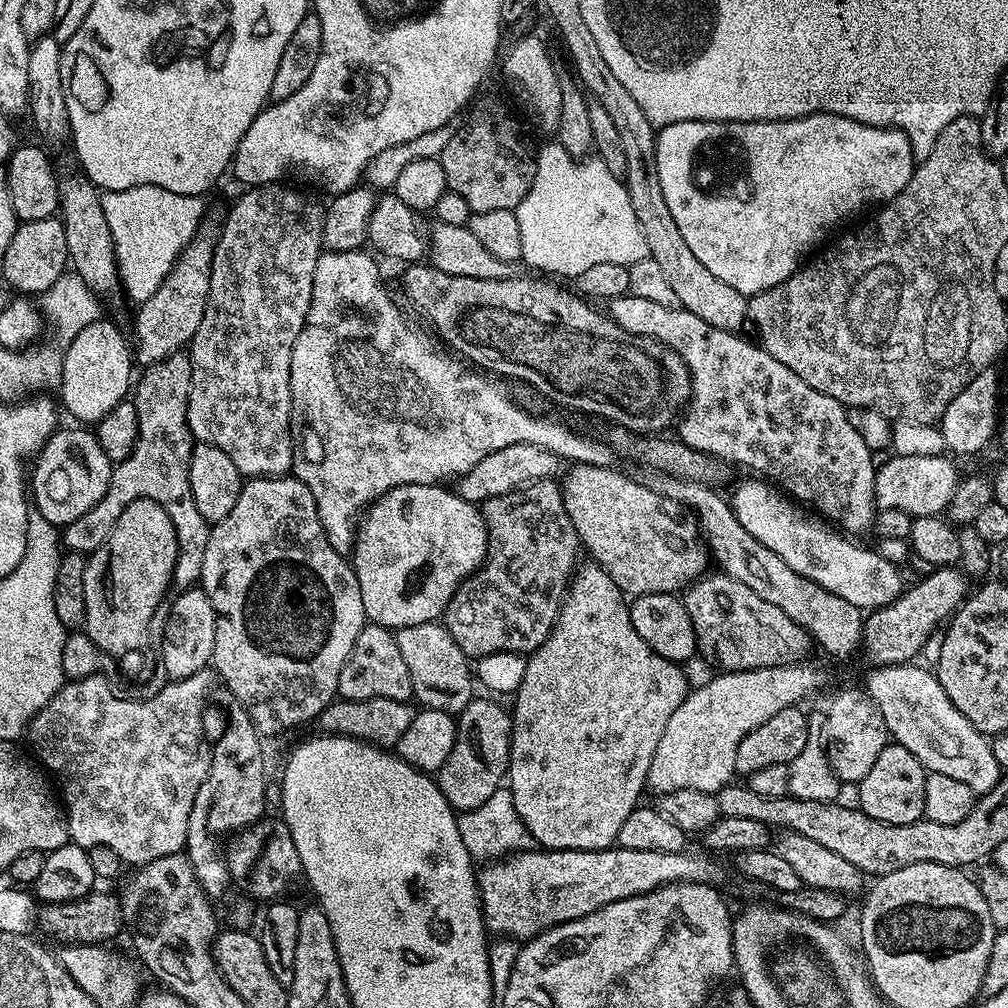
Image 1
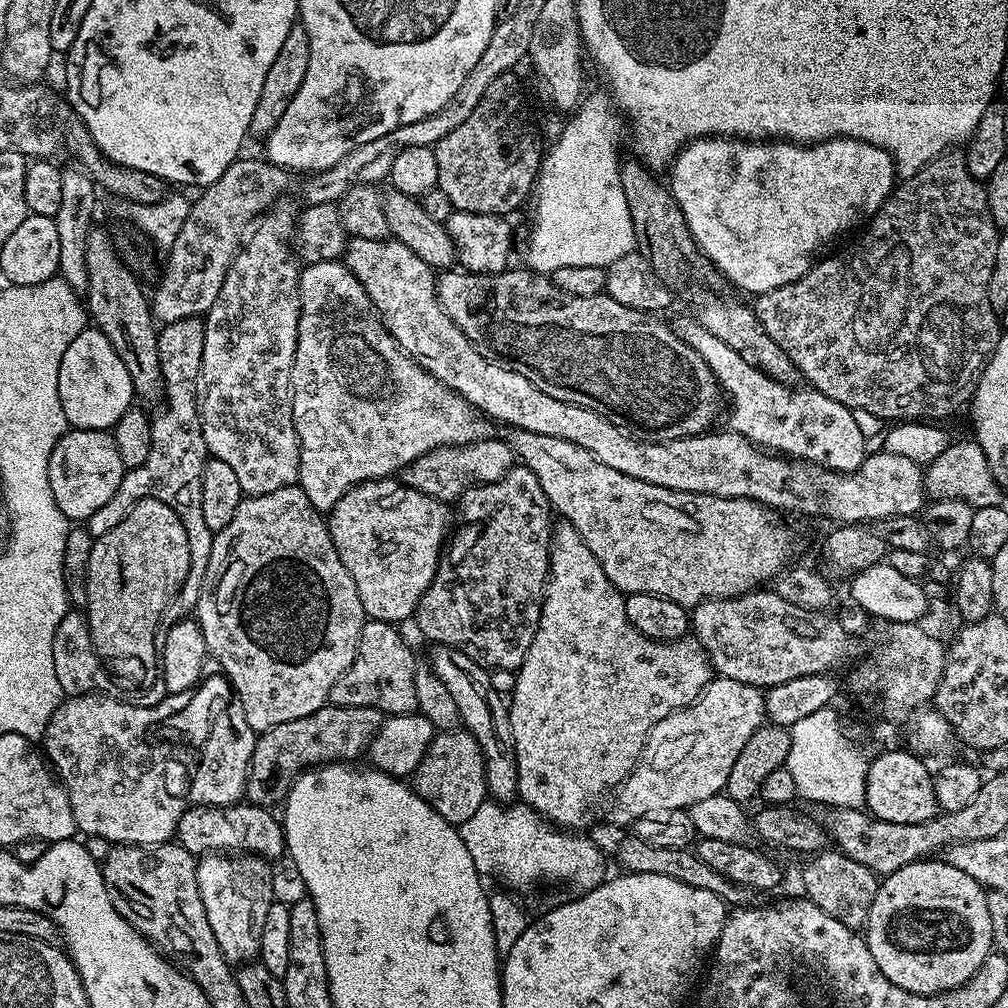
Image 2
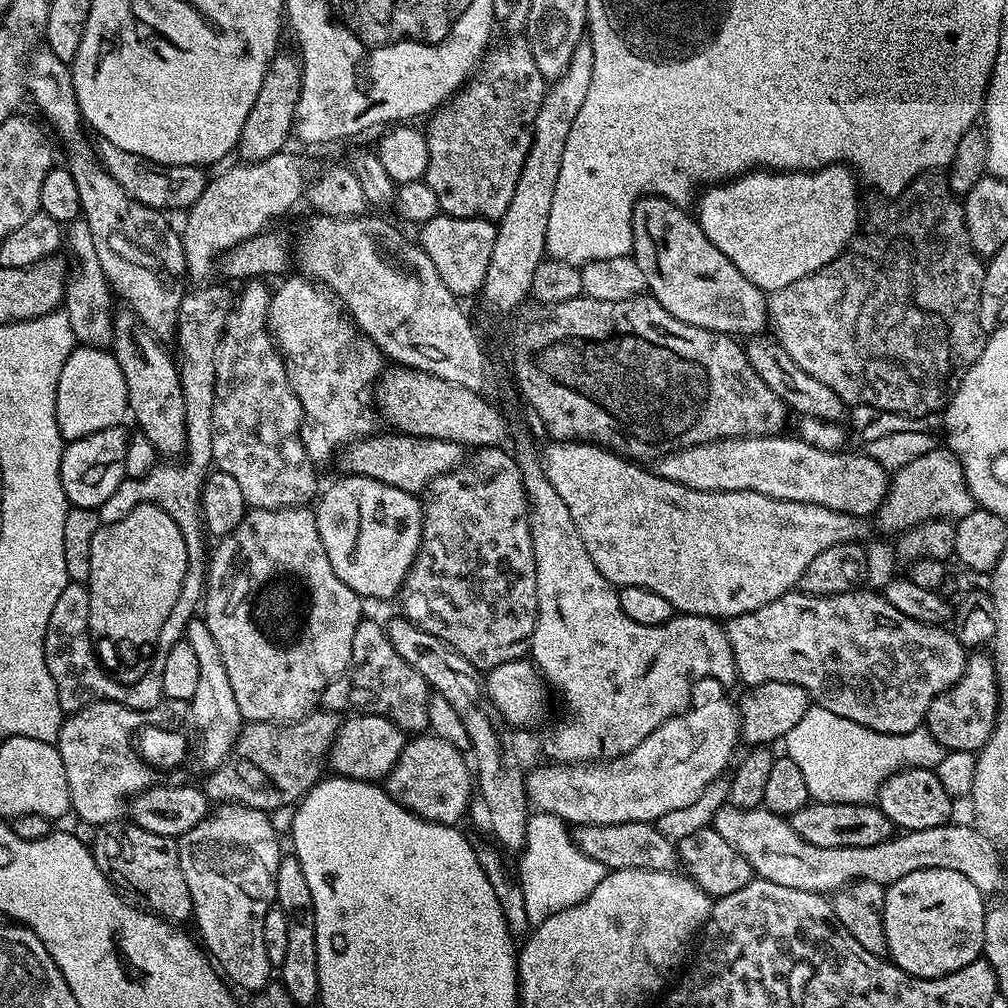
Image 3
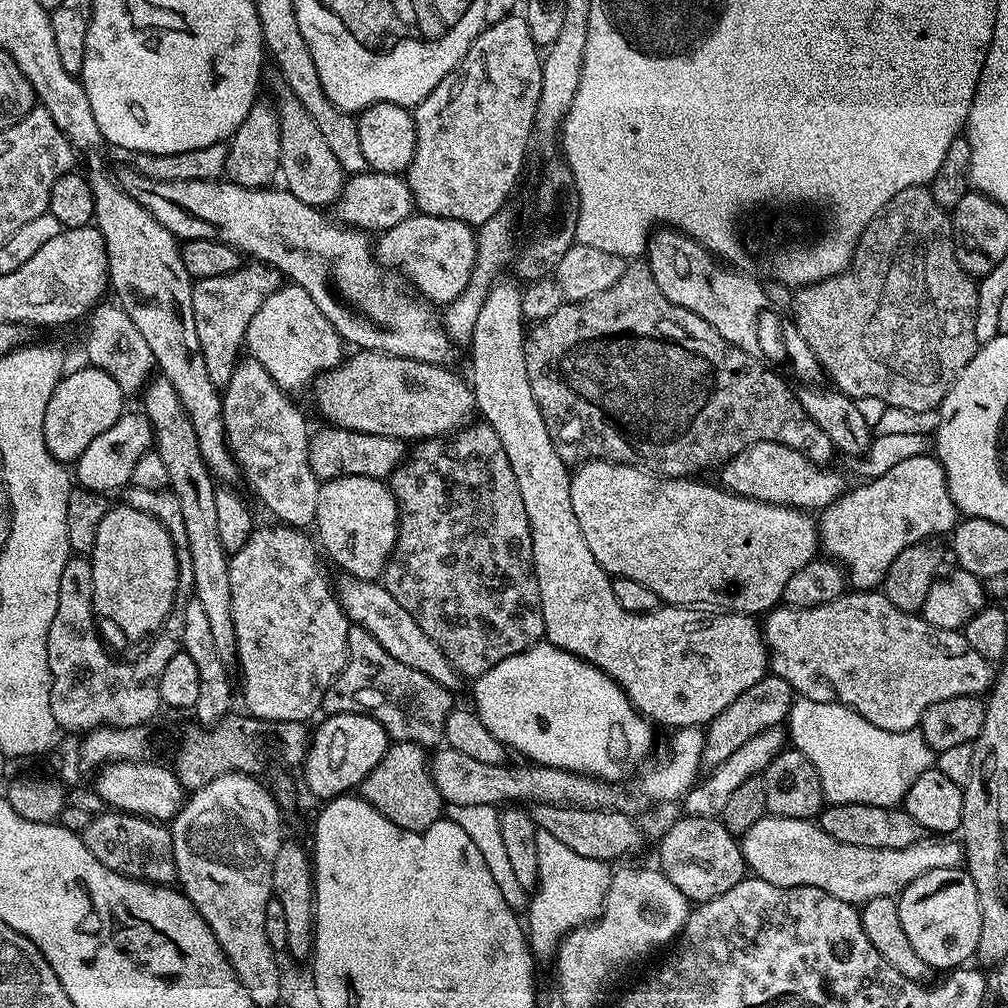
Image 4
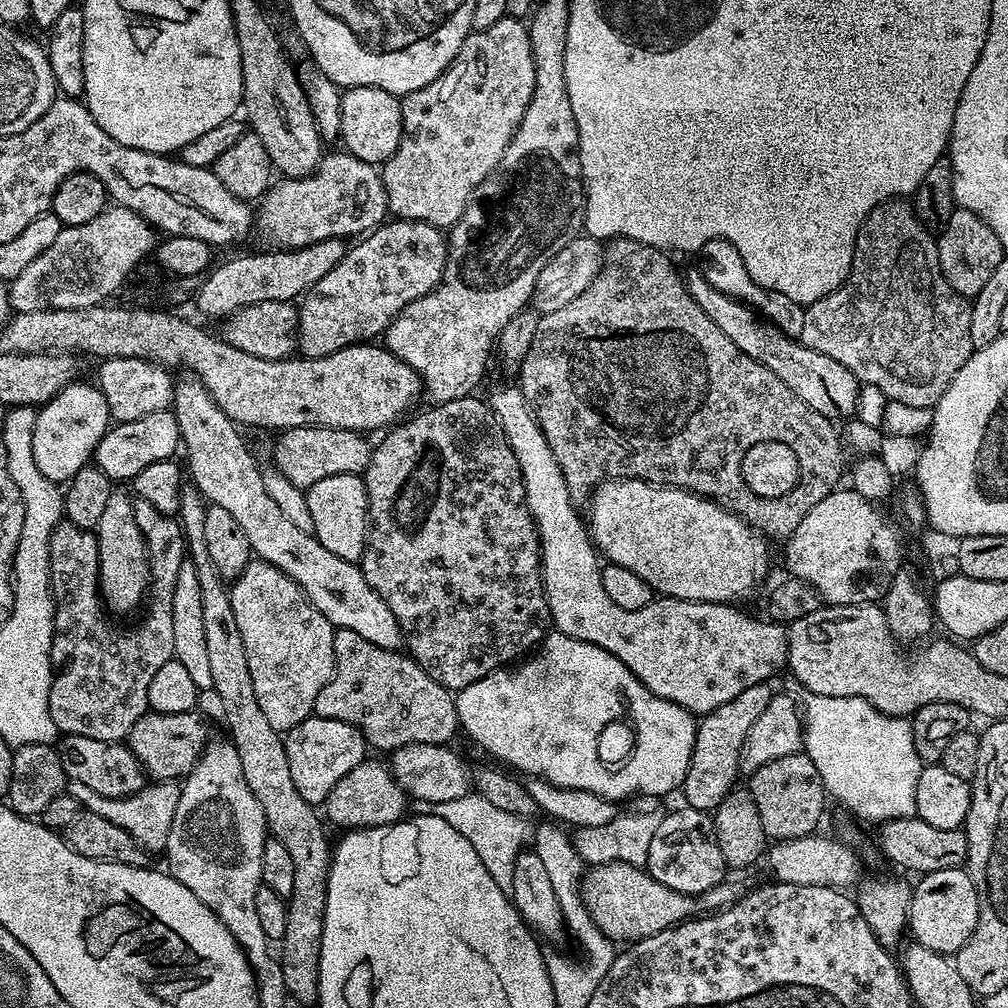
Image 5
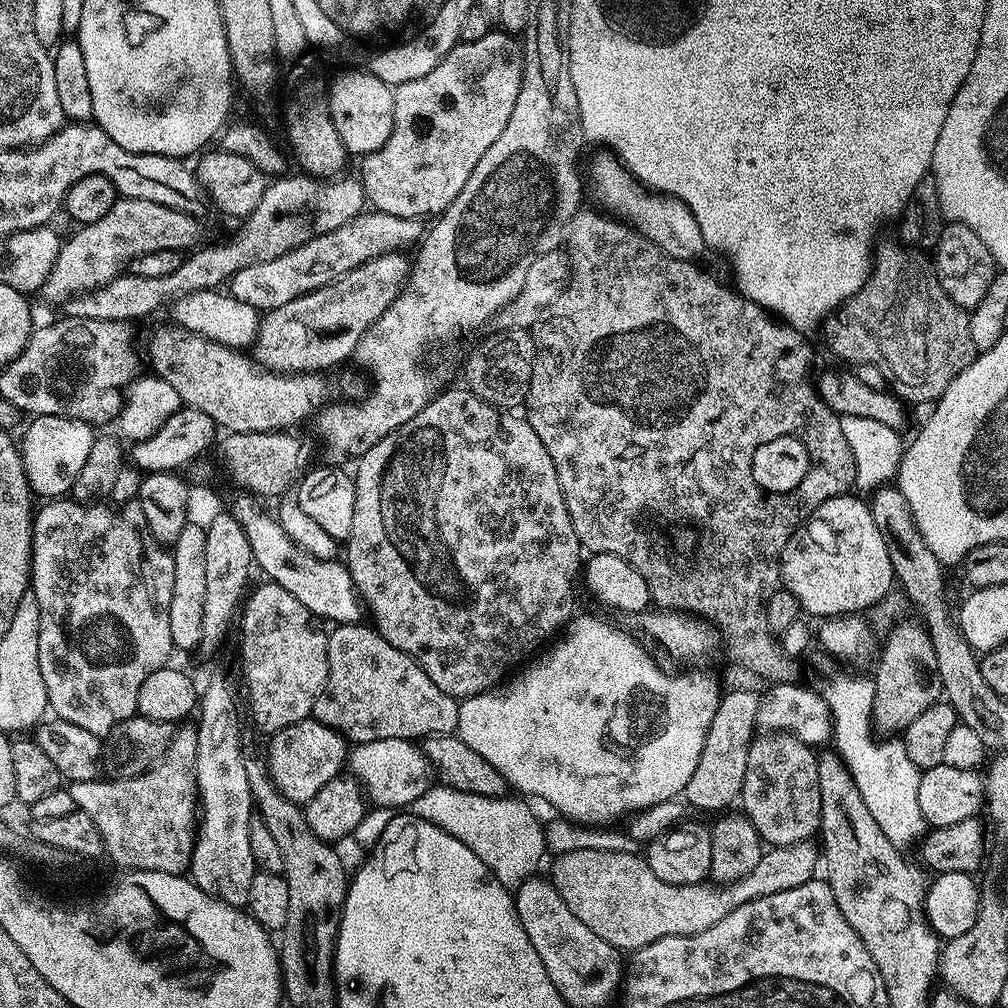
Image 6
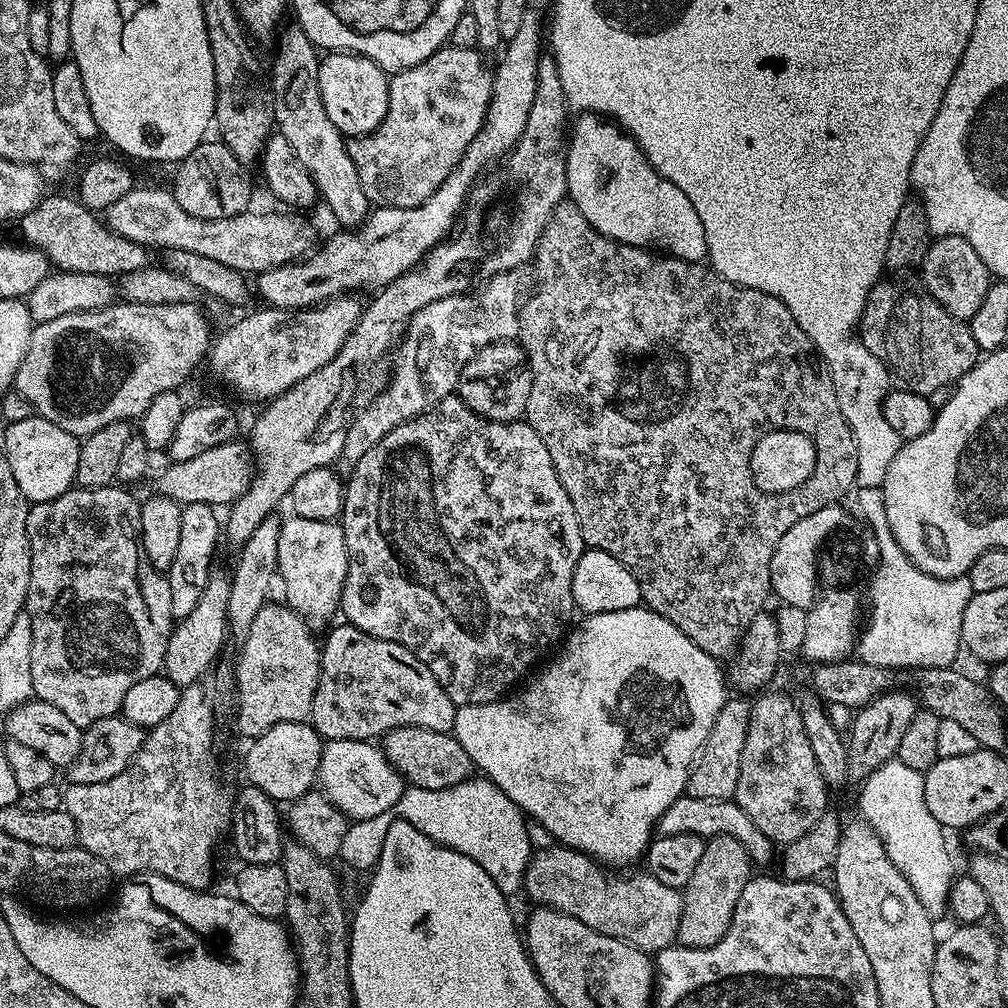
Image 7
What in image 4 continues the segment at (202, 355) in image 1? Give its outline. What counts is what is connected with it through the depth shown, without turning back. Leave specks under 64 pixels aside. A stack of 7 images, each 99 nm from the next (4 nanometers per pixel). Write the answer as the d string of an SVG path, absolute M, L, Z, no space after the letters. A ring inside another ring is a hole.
M251 358L241 359L237 363L235 370L230 374L230 382L223 385L222 399L222 418L228 448L236 460L237 469L248 479L253 494L280 519L277 521L281 525L301 530L311 529L316 522L321 481L316 479L310 466L310 431L308 432L308 424L304 421L303 414L296 409L296 404L292 401L295 399L281 388L278 382L274 382L274 378L266 370L266 366L262 366L262 362Z

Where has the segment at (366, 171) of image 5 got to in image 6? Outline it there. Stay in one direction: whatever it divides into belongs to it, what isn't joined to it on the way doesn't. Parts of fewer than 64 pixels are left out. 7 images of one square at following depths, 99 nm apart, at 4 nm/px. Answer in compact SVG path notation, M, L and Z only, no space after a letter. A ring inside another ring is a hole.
M285 174L273 179L267 185L262 194L258 206L248 216L243 217L240 229L236 236L229 240L220 240L217 244L205 243L195 250L189 251L183 257L178 270L174 274L166 274L166 278L142 278L131 274L121 274L114 277L110 283L101 288L94 289L93 292L84 292L81 296L69 298L62 306L65 317L77 316L79 320L109 320L110 322L137 322L143 316L148 316L151 312L156 312L159 308L167 309L173 300L186 294L194 294L198 290L207 288L219 289L231 281L238 270L246 266L254 266L258 262L270 262L282 254L292 252L298 246L318 238L322 234L330 234L330 230L338 230L338 226L346 226L355 216L359 216L366 208L366 197L364 187L360 185L359 179L355 175L341 174L335 178L317 178L307 174L291 176Z

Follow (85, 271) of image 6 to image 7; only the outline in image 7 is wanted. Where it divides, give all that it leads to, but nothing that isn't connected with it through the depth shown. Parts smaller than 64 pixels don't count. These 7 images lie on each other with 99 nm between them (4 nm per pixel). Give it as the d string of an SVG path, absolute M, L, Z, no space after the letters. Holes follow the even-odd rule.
M133 186L130 194L118 198L118 202L114 202L114 206L108 208L106 224L122 238L130 238L130 242L138 242L149 250L155 250L155 248L190 250L194 254L202 254L202 258L214 258L214 262L222 262L222 266L230 266L239 272L259 274L283 264L292 264L313 251L311 226L300 217L303 215L288 215L292 216L283 216L280 212L249 210L230 218L194 218L194 214L178 206L174 194L167 187L140 188L140 186Z

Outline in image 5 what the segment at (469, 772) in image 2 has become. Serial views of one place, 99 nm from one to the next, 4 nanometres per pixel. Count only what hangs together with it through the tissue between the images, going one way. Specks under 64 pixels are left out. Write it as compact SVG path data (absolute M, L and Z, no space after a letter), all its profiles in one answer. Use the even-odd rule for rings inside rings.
M366 758L334 790L330 790L328 799L322 805L323 815L329 825L337 824L340 830L358 828L381 828L387 824L397 824L405 819L409 811L410 797L397 782L396 774L387 763ZM405 811L405 812L404 812ZM328 815L328 816L327 816ZM332 823L332 824L331 824Z

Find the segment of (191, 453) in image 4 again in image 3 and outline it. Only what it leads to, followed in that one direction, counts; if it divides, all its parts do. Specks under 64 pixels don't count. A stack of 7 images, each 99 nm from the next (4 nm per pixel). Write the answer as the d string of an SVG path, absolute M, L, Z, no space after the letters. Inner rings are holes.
M131 310L117 311L112 321L111 349L126 378L128 410L136 419L139 435L150 438L157 453L164 458L180 458L188 447L186 430L186 398L182 394L180 369L177 361L163 348L156 336Z

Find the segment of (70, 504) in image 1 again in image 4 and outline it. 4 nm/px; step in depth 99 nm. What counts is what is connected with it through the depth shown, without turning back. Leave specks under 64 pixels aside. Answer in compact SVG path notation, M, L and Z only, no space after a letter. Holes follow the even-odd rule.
M125 411L118 422L110 426L110 430L98 434L98 438L94 438L94 442L90 442L90 446L86 446L86 450L82 450L82 454L74 461L74 480L83 491L112 494L115 488L123 489L131 481L138 458L142 458L142 454L154 444L147 416L136 412Z

